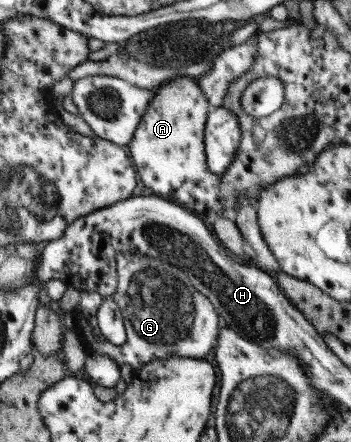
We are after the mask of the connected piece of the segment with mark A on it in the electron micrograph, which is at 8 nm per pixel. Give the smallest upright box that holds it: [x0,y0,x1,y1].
[126,74,222,221]

